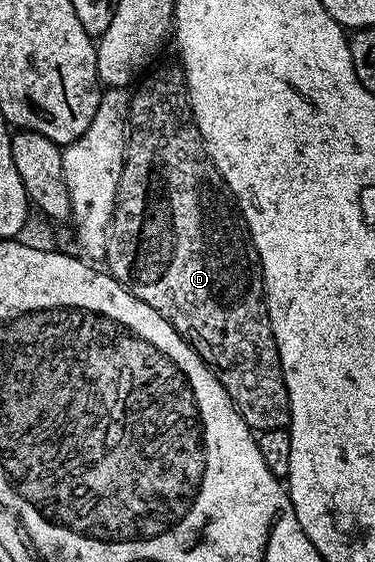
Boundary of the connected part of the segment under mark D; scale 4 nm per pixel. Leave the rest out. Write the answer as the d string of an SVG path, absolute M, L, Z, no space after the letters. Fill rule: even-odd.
M177 63L156 69L132 90L129 98L125 162L119 175L117 202L113 204L103 261L109 264L108 272L124 289L143 299L147 307L155 307L204 359L250 429L284 429L289 424L289 396L271 331L269 309L265 306L257 249L231 200L225 180L205 150L205 140L189 105L184 69Z

